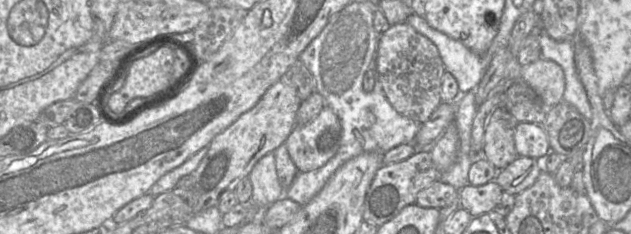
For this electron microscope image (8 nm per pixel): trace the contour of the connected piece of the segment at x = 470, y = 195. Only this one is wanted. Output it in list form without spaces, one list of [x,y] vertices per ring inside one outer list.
[[[495,181],[474,186],[467,185],[459,190],[458,199],[462,208],[474,218],[494,210],[504,191]]]

